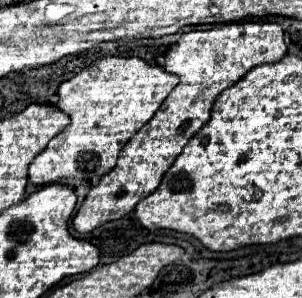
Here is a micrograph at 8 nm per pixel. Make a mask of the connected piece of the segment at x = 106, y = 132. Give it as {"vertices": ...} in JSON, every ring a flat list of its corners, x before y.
{"vertices":[[104,56,94,64,86,66,82,72,62,82,58,88,58,108,70,116,70,126,56,134,48,146,32,160,28,170,28,180,36,186,54,184,62,178,82,178,92,180,96,176,108,174,118,160,122,146,156,114,160,104,168,98,172,88,178,84,178,78,166,72,160,66,150,66,142,58,124,58,124,56]]}

